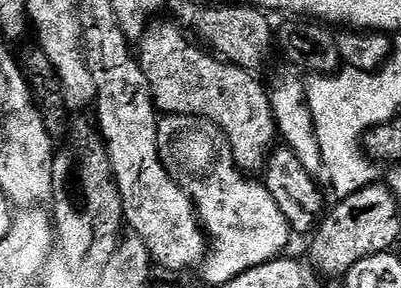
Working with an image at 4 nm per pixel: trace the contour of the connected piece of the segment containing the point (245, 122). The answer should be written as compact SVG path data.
M164 20L149 25L138 41L138 60L149 80L157 110L164 115L185 113L208 118L226 135L236 165L248 175L256 175L259 169L261 172L278 141L272 98L266 85L264 89L255 72L231 65L197 44L179 24Z

